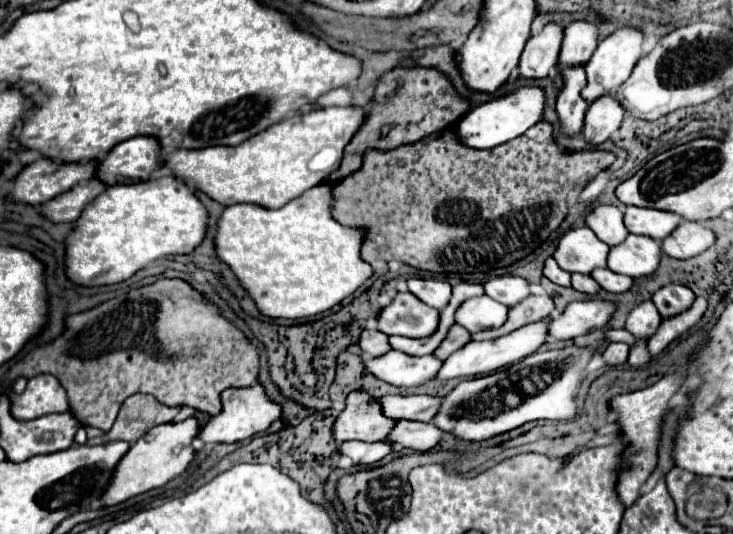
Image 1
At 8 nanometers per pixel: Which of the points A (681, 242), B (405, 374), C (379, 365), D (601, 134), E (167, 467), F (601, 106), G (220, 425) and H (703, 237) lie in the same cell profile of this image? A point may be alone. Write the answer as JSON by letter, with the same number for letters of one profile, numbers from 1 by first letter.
{"A":1,"B":2,"C":2,"D":3,"E":4,"F":3,"G":5,"H":1}

